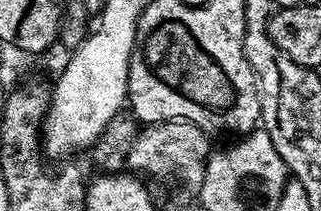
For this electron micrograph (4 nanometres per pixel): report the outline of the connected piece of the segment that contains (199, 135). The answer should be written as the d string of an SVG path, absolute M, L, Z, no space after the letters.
M163 120L161 124L150 124L141 127L140 133L134 138L134 146L130 146L126 168L129 173L141 177L157 176L160 180L177 180L186 191L199 193L206 174L207 160L210 153L208 147L209 133L189 120Z

